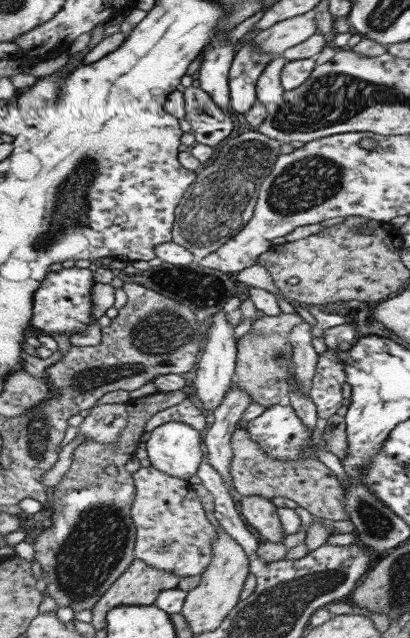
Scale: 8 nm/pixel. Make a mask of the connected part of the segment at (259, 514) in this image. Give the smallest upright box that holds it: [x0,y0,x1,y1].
[239,495,284,544]

